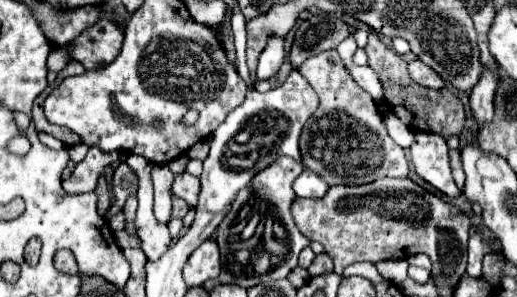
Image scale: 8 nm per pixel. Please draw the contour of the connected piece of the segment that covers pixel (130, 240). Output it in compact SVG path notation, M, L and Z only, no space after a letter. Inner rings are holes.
M121 230L121 232L115 232L114 236L115 240L117 240L118 246L122 249L141 247L139 239L133 235L127 234L125 230Z

